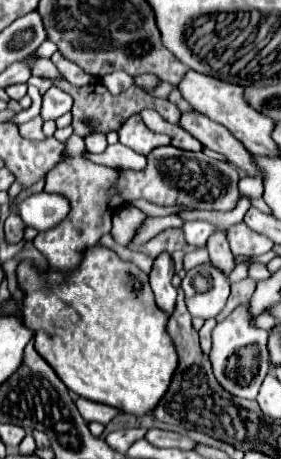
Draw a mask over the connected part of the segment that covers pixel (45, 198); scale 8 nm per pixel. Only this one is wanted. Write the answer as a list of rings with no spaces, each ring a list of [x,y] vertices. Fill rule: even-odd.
[[[39,192],[19,202],[17,212],[27,226],[41,232],[49,230],[53,222],[61,222],[61,218],[65,218],[65,214],[69,212],[69,202],[65,202],[65,198],[53,198],[53,194]]]

